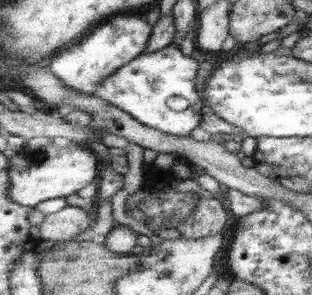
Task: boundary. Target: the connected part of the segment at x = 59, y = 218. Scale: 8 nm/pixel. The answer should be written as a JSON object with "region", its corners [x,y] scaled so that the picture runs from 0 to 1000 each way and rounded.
{"region":[[[212,698],[179,722],[147,729],[122,773],[128,810],[202,824],[237,817],[237,807],[295,766],[285,719],[256,702]]]}

